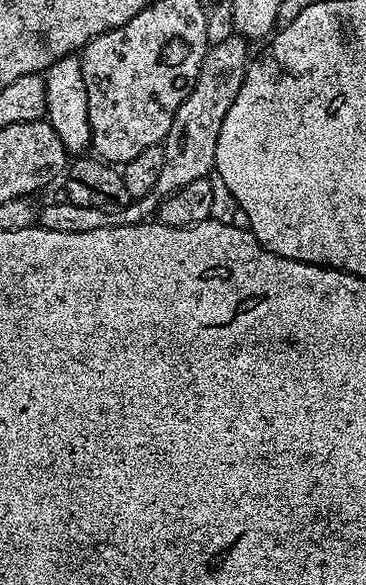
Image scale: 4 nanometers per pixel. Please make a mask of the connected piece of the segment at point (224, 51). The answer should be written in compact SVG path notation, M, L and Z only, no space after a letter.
M233 36L207 49L193 90L184 100L184 104L176 108L172 128L164 143L164 168L160 168L160 177L156 179L156 188L152 188L152 192L142 198L133 199L127 206L116 208L80 208L80 204L59 200L37 211L37 225L52 232L92 232L96 228L131 226L147 221L157 211L158 205L180 188L184 188L184 184L192 184L192 180L207 177L214 170L220 124L224 124L224 116L228 116L228 108L232 108L236 92L240 92L246 78L246 46L247 39Z

